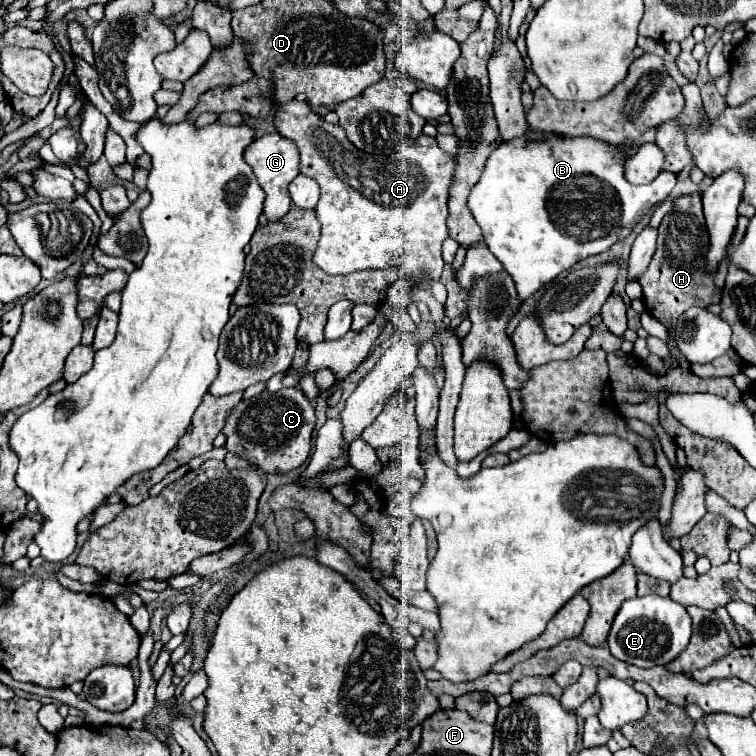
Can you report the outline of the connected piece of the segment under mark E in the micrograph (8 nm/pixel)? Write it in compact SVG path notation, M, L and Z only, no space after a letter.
M648 594L642 598L636 596L620 606L612 630L608 634L608 648L614 658L640 668L668 664L688 646L692 632L690 626L692 624L686 608L676 604L674 600L656 594Z

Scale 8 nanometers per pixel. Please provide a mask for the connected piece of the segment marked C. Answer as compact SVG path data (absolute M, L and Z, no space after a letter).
M286 388L276 394L262 392L254 398L240 400L230 410L222 434L226 436L228 452L244 458L266 474L286 474L302 466L308 458L314 424L314 404L300 388Z

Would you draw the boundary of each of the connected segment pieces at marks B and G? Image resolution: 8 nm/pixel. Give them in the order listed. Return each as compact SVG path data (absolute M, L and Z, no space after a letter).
M522 136L506 140L492 150L480 182L470 192L468 208L482 228L490 252L512 274L520 300L536 294L544 284L552 282L578 260L602 254L614 242L626 238L652 206L668 198L678 180L674 172L660 172L652 184L628 184L624 180L624 164L618 158L622 156L614 146L590 136L552 138L546 142L528 142Z
M276 132L274 134L266 134L266 136L254 140L252 146L246 148L244 160L254 170L262 190L266 192L266 202L264 202L264 216L266 216L266 220L268 222L276 222L282 216L286 216L290 206L292 206L290 194L288 194L288 184L300 174L298 172L298 152L296 152L296 146L290 140L284 140Z

